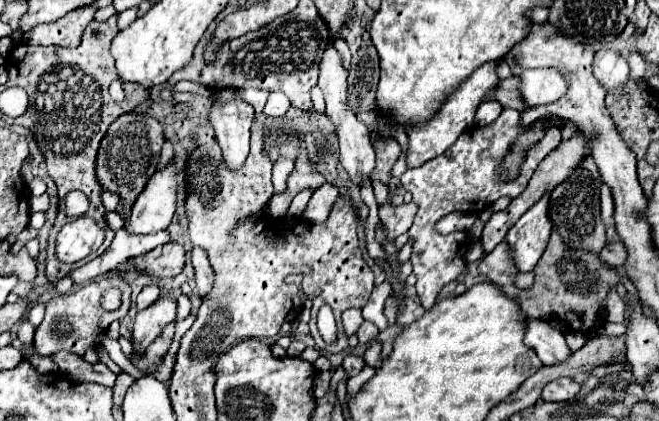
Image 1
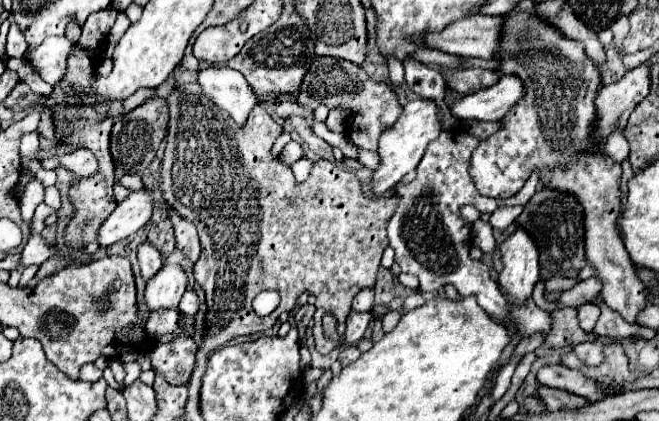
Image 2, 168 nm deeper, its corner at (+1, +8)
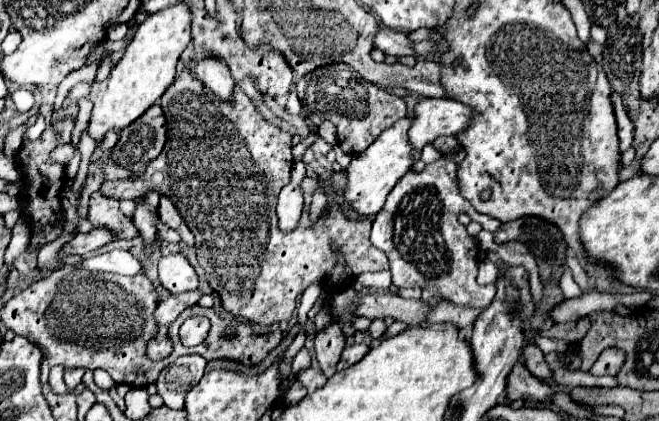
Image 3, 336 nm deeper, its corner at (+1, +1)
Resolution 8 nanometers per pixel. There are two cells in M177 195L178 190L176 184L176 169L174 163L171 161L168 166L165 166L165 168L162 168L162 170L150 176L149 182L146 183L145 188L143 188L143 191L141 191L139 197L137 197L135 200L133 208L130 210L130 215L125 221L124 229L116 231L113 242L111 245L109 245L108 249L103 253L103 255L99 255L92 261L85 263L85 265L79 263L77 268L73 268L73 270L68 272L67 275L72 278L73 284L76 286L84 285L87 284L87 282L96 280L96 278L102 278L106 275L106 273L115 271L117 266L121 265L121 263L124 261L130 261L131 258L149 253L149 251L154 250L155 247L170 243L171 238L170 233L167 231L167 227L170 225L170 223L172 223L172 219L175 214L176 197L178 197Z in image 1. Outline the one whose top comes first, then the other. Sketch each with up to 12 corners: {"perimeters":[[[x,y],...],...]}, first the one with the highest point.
{"perimeters":[[[171,161],[150,176],[125,221],[126,234],[167,230],[175,214]],[[116,231],[103,255],[68,272],[74,285],[104,277],[170,242],[170,233]]]}

